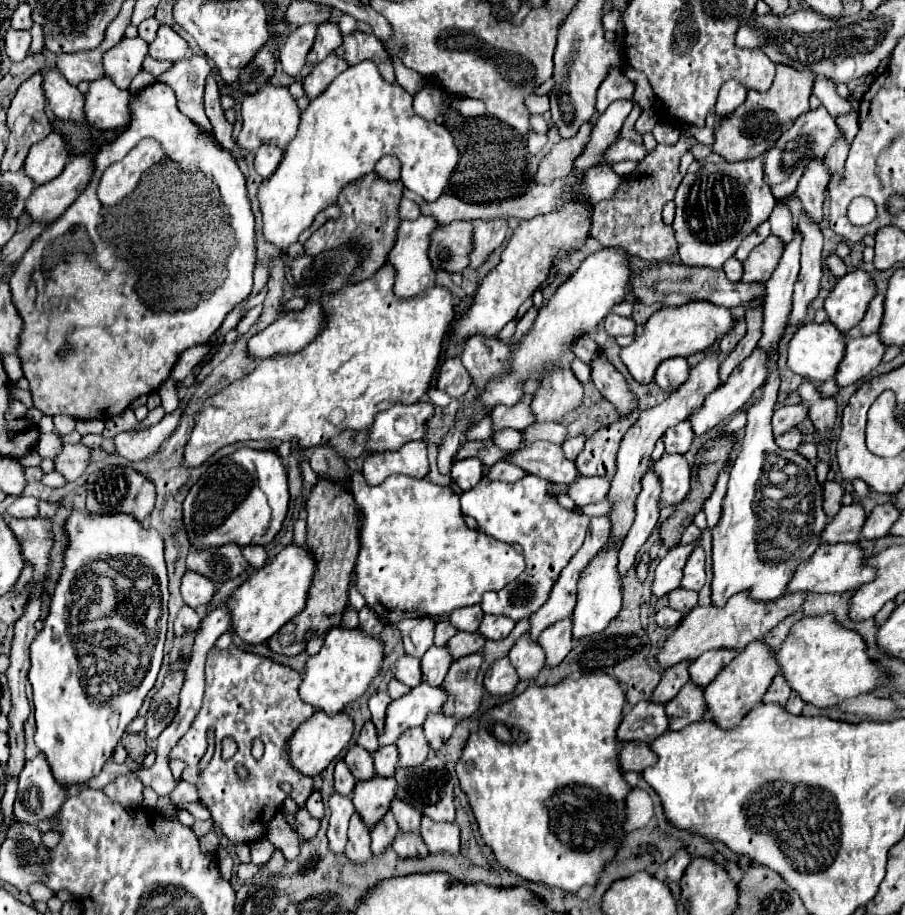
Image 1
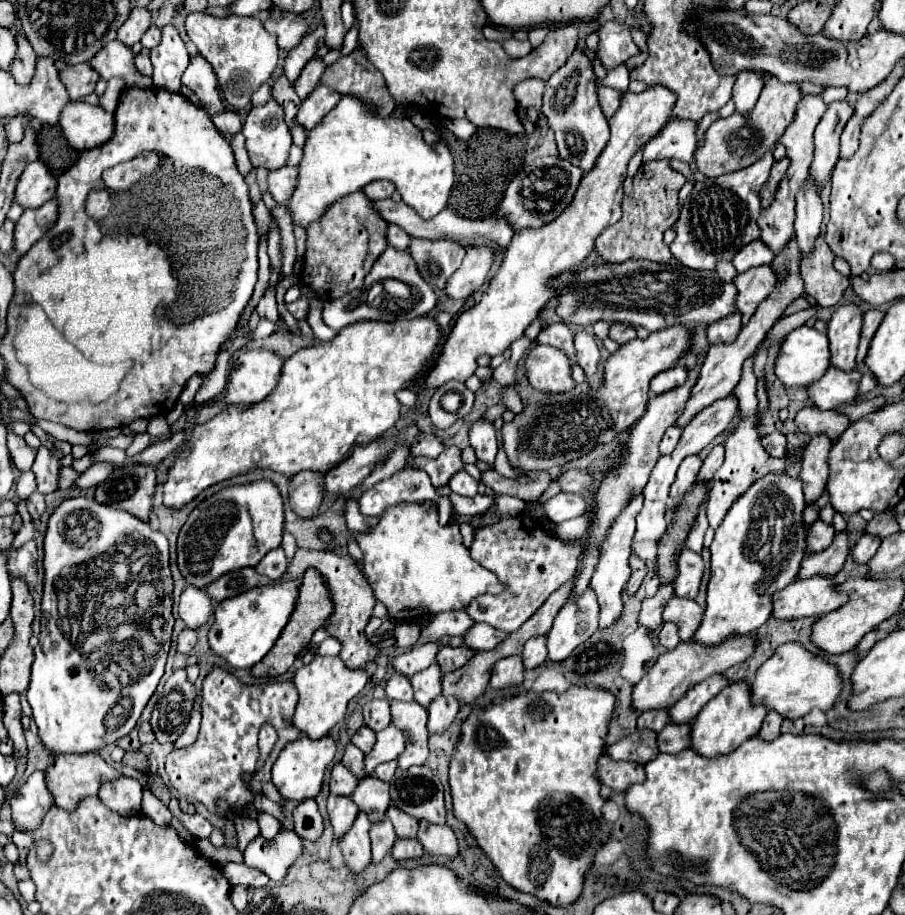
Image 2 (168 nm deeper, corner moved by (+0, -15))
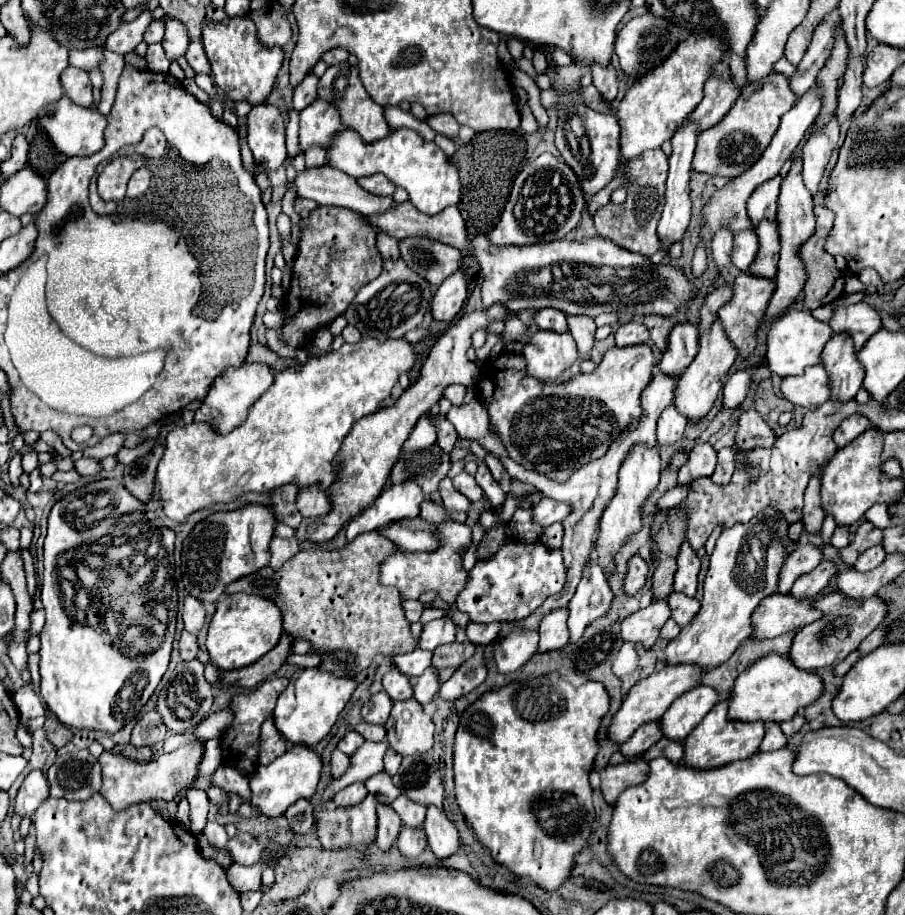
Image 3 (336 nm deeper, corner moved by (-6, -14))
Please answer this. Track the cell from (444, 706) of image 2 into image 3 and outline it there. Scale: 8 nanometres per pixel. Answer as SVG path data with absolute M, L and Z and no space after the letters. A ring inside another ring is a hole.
M480 644L476 654L468 662L460 664L456 668L456 672L452 674L452 678L442 684L440 696L446 700L456 700L456 698L472 692L476 686L480 686L484 682L486 674L488 674L488 666L484 662L484 644Z

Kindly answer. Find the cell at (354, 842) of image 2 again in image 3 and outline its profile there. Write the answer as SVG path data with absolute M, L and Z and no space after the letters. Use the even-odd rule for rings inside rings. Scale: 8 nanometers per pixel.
M368 794L364 802L348 808L324 808L314 820L316 836L326 850L352 846L366 850L376 838L376 798Z

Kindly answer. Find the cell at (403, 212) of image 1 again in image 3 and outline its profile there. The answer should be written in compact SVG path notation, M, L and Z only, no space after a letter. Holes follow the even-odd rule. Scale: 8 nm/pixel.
M378 234L376 236L376 248L378 248L382 260L390 260L390 258L396 260L400 256L400 252L398 252L398 240L390 238L386 234Z

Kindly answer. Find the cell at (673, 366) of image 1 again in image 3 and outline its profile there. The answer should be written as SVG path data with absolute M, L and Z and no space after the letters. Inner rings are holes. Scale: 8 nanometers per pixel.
M690 322L676 324L668 334L668 348L658 368L666 374L682 374L698 352L698 328Z

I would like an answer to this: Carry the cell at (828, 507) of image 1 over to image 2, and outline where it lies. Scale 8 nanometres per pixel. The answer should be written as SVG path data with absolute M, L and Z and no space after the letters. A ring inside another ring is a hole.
M816 519L812 525L810 525L810 531L808 531L808 551L814 553L814 551L822 551L826 549L834 539L834 527L824 523L822 519Z

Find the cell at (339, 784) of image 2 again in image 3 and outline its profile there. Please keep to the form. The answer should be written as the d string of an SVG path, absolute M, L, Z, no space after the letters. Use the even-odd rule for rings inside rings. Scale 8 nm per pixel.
M336 748L336 750L330 754L330 766L332 766L332 776L338 778L338 776L342 776L344 770L350 766L350 758L348 758L342 750Z

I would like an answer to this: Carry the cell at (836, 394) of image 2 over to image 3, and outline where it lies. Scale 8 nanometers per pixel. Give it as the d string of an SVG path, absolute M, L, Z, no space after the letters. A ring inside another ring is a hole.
M822 364L808 366L808 370L804 370L802 376L782 378L780 392L782 392L782 398L792 402L794 406L818 408L820 404L830 400L828 374Z

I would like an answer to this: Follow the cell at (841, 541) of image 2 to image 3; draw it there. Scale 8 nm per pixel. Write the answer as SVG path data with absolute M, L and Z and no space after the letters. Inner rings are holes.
M822 562L822 564L818 564L812 572L802 574L802 576L794 582L790 594L792 594L794 598L800 598L800 600L814 598L816 594L820 594L820 592L828 586L830 578L834 578L834 576L836 576L836 566L834 566L832 562Z

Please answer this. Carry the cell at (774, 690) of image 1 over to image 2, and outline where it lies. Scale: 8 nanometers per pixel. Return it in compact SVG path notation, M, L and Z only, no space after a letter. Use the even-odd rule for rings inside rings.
M768 711L768 715L766 715L766 719L764 719L764 723L762 723L762 729L760 729L760 737L764 739L764 741L772 741L772 739L776 739L778 735L780 735L780 725L782 725L782 715L778 715L776 711Z

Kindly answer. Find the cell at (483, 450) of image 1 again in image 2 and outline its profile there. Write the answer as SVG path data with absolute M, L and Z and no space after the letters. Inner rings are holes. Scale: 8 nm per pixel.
M446 447L442 451L442 455L436 457L436 459L414 459L412 465L418 467L418 469L424 469L430 475L434 487L448 485L452 475L456 475L458 471L464 469L458 447Z

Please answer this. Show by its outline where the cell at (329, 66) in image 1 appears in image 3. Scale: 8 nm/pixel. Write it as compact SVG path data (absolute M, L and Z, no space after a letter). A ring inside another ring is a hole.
M314 100L308 108L300 112L300 132L298 142L300 148L306 152L310 146L324 146L328 148L332 138L342 130L342 122L338 110L328 102Z

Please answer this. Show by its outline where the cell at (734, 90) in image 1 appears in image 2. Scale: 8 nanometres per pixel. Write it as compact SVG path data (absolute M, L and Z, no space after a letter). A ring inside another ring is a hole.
M742 71L736 75L736 83L732 89L732 101L736 105L736 111L742 115L748 115L762 91L760 75L754 71Z

